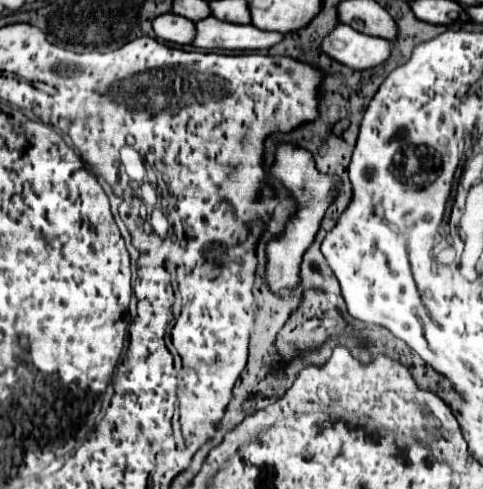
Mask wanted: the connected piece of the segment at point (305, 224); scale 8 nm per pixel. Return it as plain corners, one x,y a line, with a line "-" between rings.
280,143
276,149
275,161
269,169
272,178
278,178
286,186
286,189
292,193
292,197
298,204
298,209
286,223
284,231
278,233
272,243
268,243
266,247
266,285
268,289
276,295
276,297
284,297
284,291
296,291
300,287
300,265
302,265
302,257
308,251
308,247
312,245
320,223
324,219
326,209
334,203
341,185
341,179
335,175
327,175
320,173
314,165
314,157
312,153
306,149
300,149
292,143

